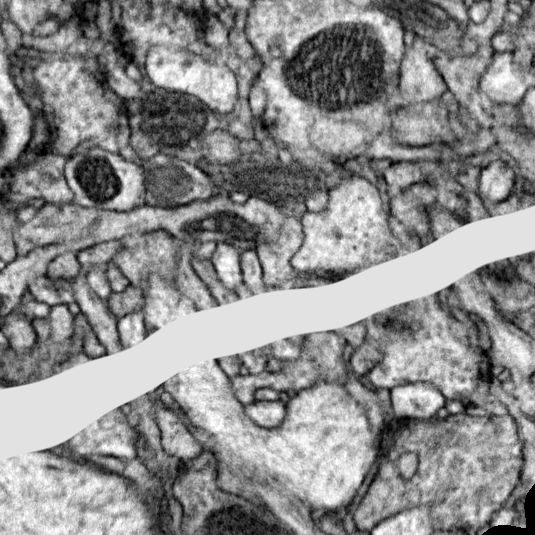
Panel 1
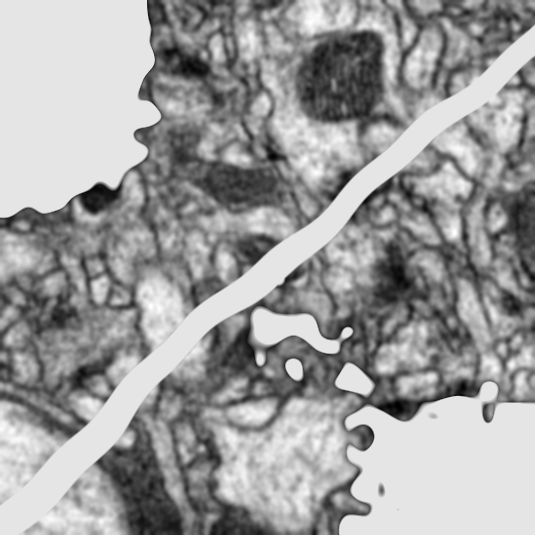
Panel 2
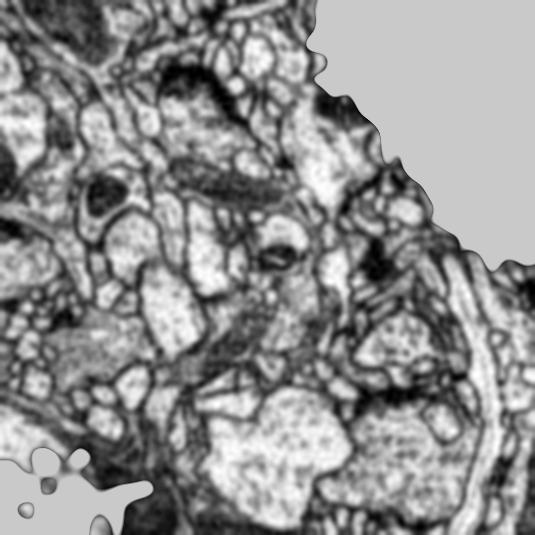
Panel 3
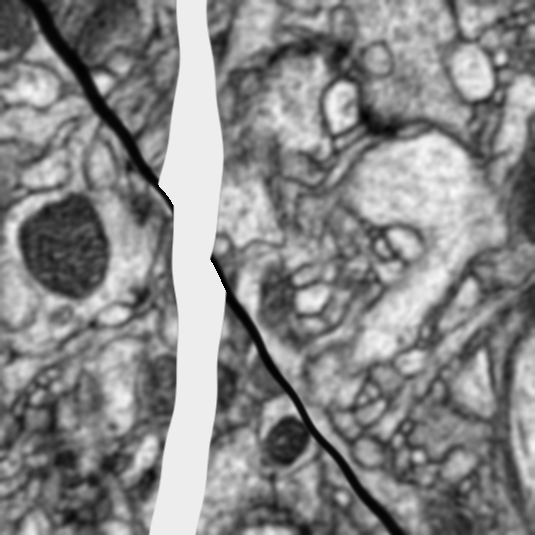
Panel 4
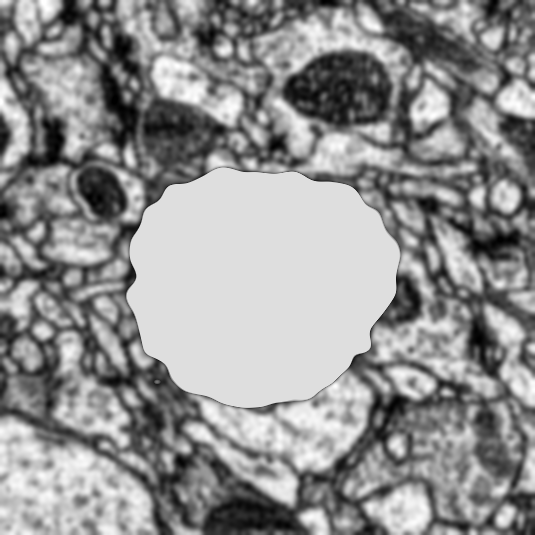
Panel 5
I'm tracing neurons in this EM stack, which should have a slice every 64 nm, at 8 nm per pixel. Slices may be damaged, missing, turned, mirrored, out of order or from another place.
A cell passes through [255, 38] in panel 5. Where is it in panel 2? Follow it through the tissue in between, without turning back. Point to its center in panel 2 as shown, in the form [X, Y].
[322, 99]

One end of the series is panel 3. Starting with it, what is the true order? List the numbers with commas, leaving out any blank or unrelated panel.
3, 2, 4, 1, 5

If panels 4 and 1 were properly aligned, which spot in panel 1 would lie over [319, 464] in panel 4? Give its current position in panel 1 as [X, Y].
[64, 204]

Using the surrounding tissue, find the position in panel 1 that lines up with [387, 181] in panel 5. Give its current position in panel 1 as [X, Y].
[381, 165]

